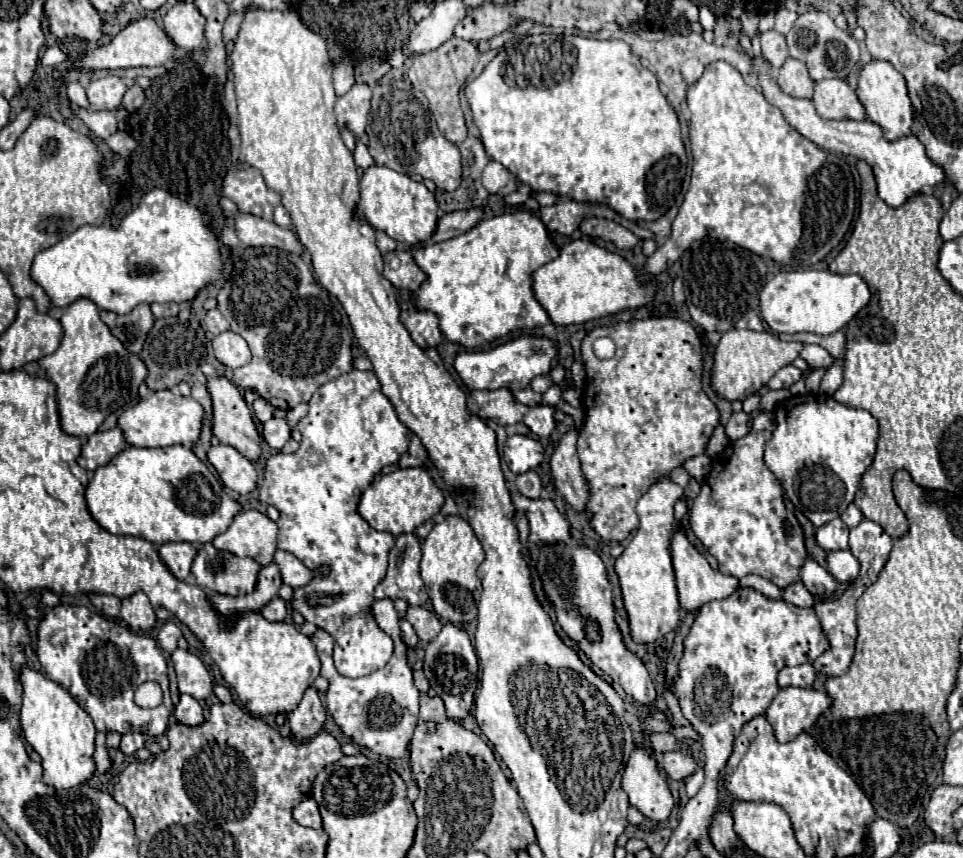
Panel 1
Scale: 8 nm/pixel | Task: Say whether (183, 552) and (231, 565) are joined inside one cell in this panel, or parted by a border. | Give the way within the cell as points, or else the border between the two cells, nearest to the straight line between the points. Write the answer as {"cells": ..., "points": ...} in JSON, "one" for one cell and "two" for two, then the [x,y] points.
{"cells":"two","points":[[192,579],[191,566],[197,553],[198,545]]}

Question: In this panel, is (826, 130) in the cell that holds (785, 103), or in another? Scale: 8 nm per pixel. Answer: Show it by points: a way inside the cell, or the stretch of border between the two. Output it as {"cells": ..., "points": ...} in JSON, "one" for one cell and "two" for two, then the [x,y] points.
{"cells":"one","points":[[791,112]]}

